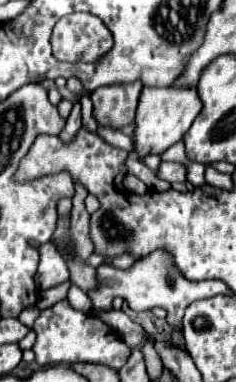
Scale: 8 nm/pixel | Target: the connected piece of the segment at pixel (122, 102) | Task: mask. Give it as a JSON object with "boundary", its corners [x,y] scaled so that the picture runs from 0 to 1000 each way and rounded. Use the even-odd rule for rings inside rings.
{"boundary":[[[530,220],[394,236],[386,257],[411,319],[470,335],[513,335],[564,319],[597,230],[597,220]]]}

